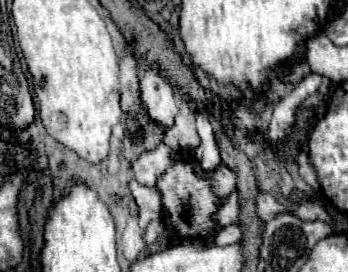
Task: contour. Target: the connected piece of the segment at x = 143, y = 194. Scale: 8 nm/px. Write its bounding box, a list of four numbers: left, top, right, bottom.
[131,181,161,227]

